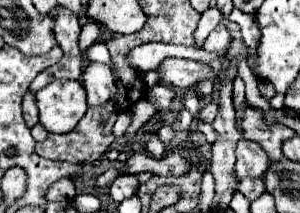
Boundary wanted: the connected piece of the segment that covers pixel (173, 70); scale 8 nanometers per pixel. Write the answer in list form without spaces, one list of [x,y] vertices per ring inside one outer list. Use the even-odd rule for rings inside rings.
[[[174,57],[166,59],[158,67],[158,73],[162,73],[162,81],[166,85],[174,85],[180,89],[188,89],[196,81],[202,81],[202,79],[216,81],[216,77],[212,77],[210,69],[204,63],[188,61],[188,59],[174,59]]]

